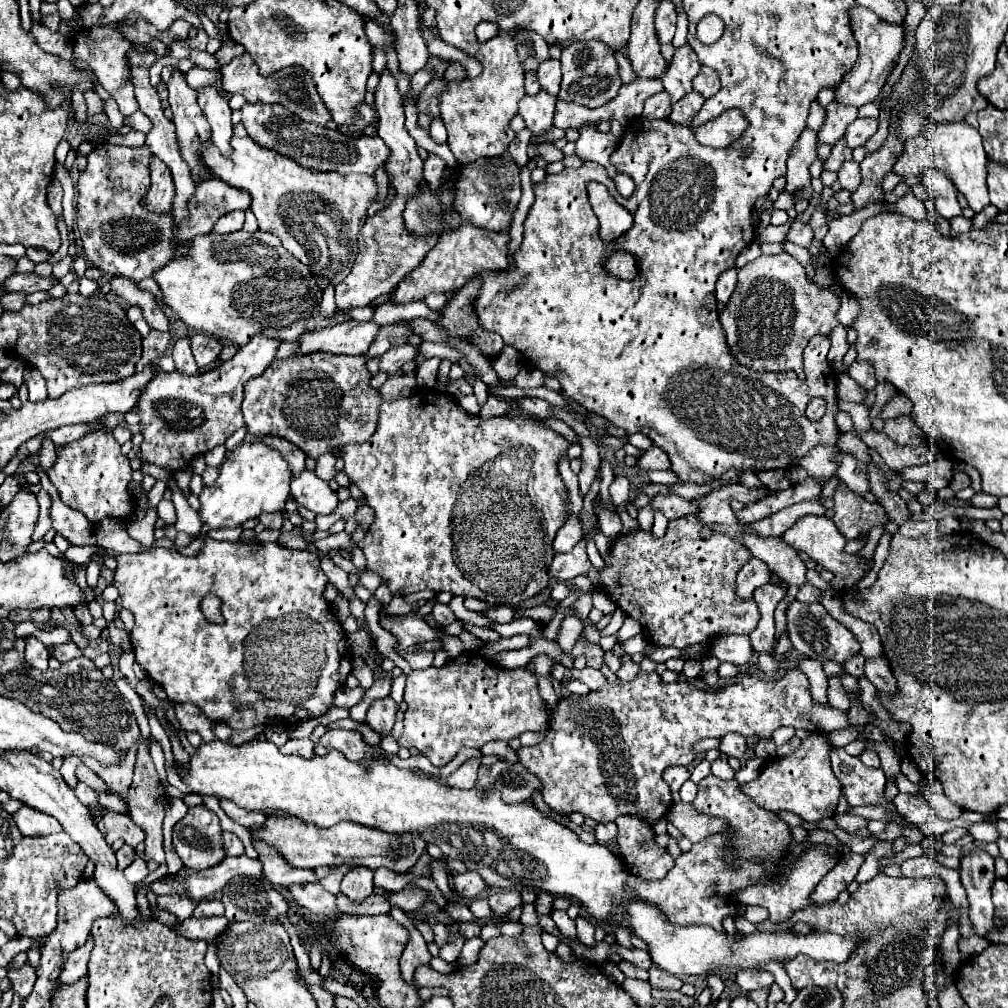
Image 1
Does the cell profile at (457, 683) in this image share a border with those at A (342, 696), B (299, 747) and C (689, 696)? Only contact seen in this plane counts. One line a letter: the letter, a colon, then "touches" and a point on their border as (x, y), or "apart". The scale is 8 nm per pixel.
A: apart
B: apart
C: touches (550, 719)

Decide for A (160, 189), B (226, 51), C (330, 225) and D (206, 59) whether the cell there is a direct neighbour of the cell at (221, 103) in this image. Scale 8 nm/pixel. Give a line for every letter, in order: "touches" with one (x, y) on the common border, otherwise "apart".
A: apart
B: apart
C: touches (219, 150)
D: apart

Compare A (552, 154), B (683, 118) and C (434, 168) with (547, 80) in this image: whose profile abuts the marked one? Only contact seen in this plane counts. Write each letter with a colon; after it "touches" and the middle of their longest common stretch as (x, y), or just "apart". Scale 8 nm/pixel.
A: apart
B: apart
C: apart

